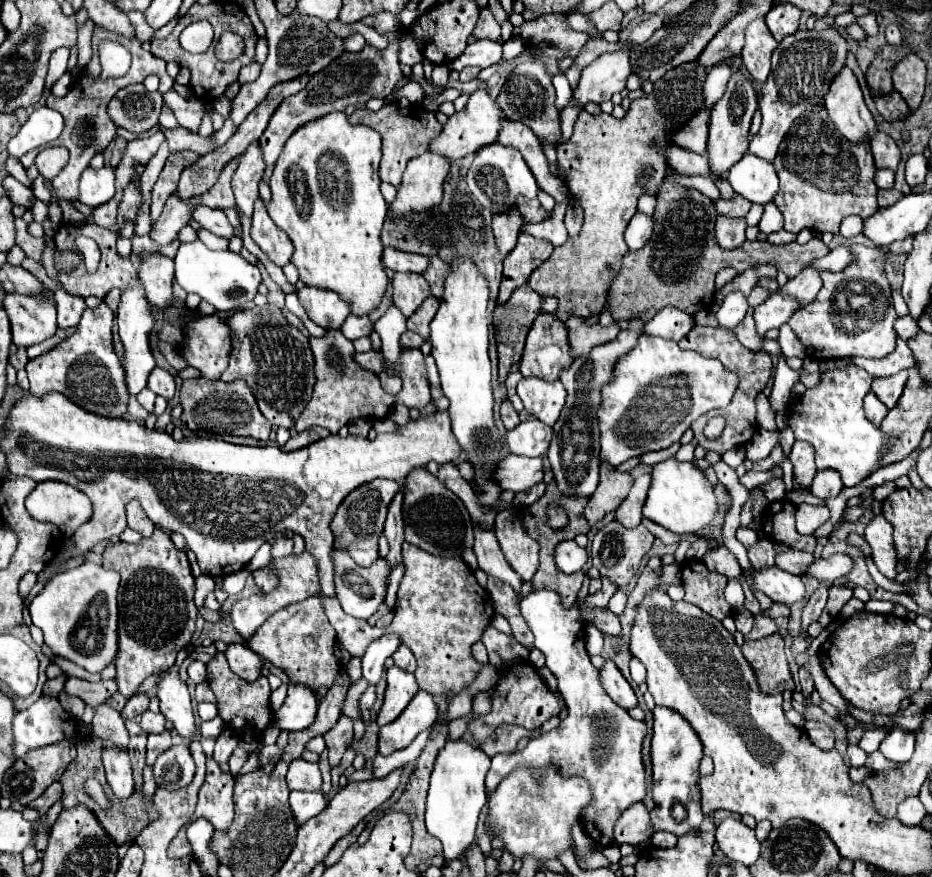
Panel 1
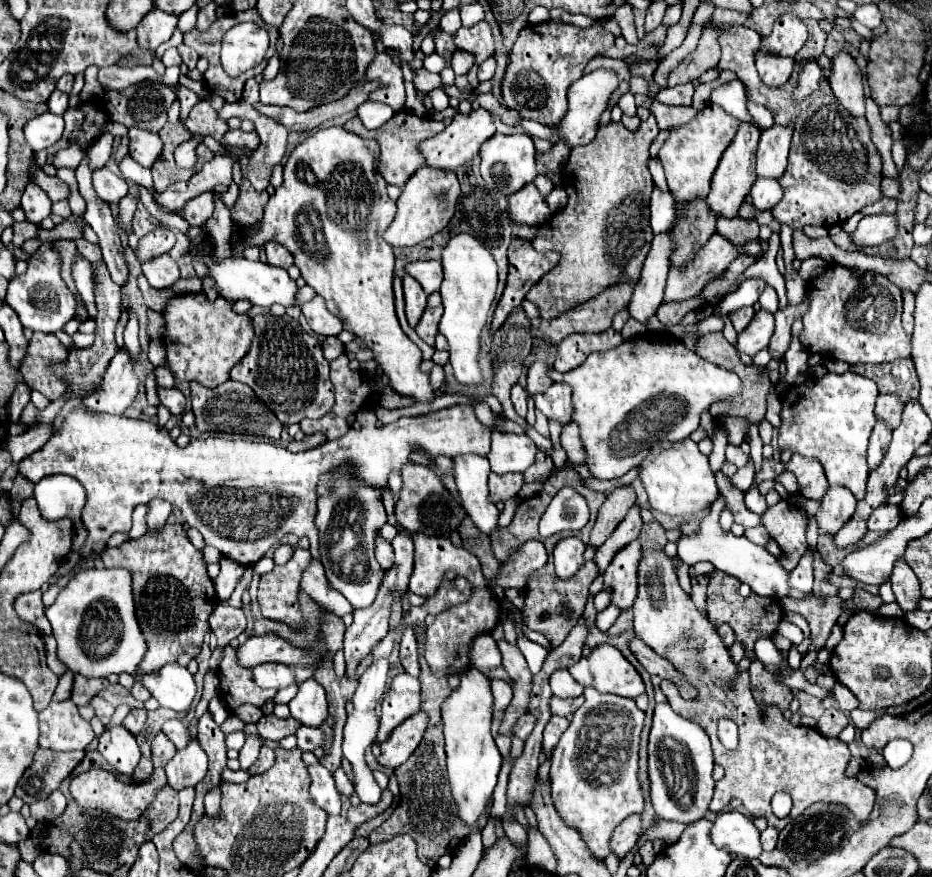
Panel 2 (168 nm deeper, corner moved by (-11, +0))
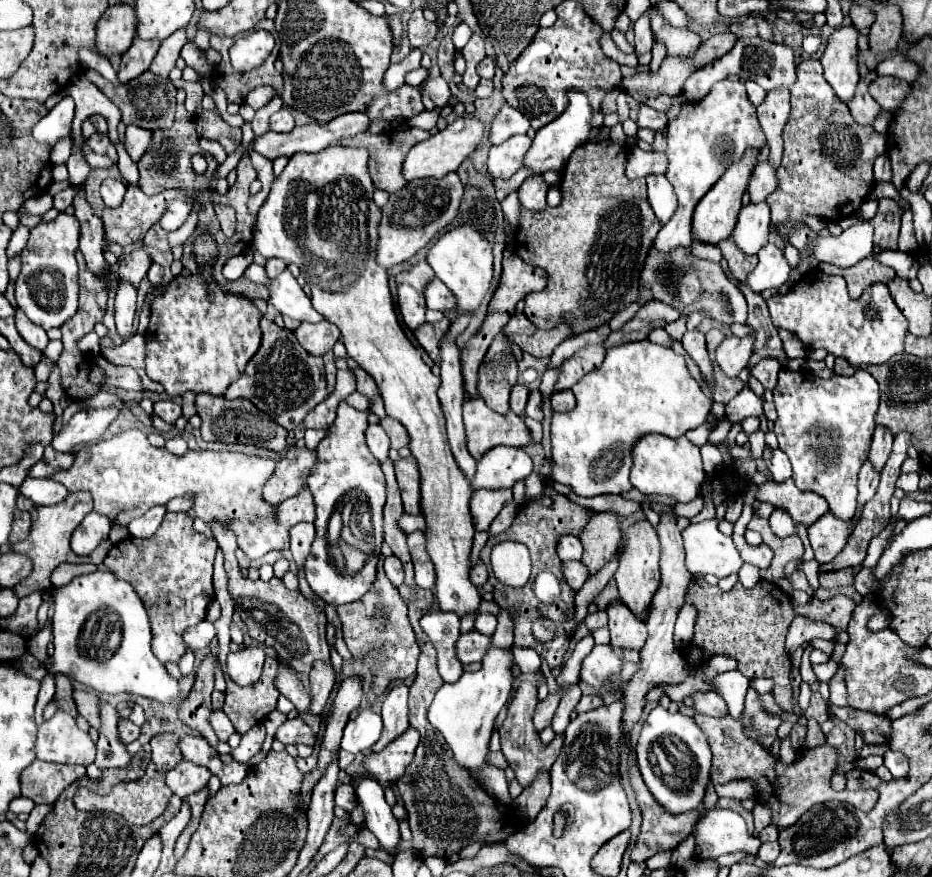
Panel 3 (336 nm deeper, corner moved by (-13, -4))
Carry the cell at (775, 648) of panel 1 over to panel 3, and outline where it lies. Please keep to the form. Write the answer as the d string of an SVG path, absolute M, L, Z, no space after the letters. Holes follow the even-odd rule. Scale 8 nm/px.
M749 687L747 691L745 709L743 709L743 725L747 727L749 735L761 741L763 747L767 749L777 739L777 727L781 725L781 717L763 709L759 701L759 693L753 687Z

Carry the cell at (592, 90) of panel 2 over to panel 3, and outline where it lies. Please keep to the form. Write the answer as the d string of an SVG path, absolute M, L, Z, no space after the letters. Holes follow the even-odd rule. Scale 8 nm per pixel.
M569 91L567 93L569 97L569 105L567 109L555 119L551 121L549 125L545 125L543 129L537 131L535 139L533 139L533 145L531 149L527 151L525 159L523 159L523 165L525 167L531 167L533 171L537 173L545 173L545 171L561 171L565 165L567 165L567 159L569 155L583 143L587 143L589 139L589 133L591 133L591 117L593 117L593 107L589 103L589 97L585 91Z

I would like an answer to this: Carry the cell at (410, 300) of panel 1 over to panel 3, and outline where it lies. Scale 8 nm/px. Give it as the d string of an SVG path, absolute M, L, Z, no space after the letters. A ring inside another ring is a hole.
M399 285L397 293L399 293L399 311L403 315L403 321L413 331L425 323L425 311L427 311L425 297L423 293L415 293L415 289L411 289L409 285Z

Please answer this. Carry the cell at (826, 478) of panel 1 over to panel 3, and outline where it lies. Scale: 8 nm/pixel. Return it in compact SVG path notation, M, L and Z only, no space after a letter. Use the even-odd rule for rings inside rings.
M831 511L809 527L809 543L813 547L815 559L821 565L831 561L845 547L851 535L851 527L853 521L839 521Z

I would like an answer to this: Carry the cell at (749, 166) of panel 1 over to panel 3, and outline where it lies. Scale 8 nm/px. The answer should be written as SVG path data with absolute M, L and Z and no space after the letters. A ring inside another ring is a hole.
M765 201L745 205L739 213L733 231L737 247L745 255L755 255L769 239L769 225L771 225L771 209L767 209Z

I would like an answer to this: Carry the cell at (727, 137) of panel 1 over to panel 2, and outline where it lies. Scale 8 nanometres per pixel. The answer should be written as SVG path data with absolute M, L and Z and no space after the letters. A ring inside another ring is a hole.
M741 123L741 129L737 131L733 143L727 147L727 151L723 153L721 161L719 161L719 167L713 175L713 181L711 181L711 191L709 195L705 197L707 201L707 207L717 215L717 217L737 217L737 211L741 207L741 203L745 201L745 197L749 195L757 175L755 175L755 151L757 151L757 143L759 143L759 131L749 125L749 123Z

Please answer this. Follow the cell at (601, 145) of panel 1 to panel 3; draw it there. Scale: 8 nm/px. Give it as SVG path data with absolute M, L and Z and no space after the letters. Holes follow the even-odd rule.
M605 139L601 143L593 143L593 141L587 141L585 145L581 145L579 149L573 151L573 155L569 157L569 163L565 165L563 169L563 177L561 177L561 193L563 193L563 201L559 207L555 209L545 209L545 211L527 211L527 209L521 209L521 225L517 229L517 235L515 235L515 241L517 241L517 255L531 263L531 265L539 265L543 267L549 277L547 277L547 287L539 293L529 293L525 297L525 315L539 327L539 329L553 329L559 321L573 321L577 325L577 329L593 329L593 327L599 327L603 323L607 323L617 311L625 309L629 303L637 301L637 293L639 293L639 273L643 271L643 265L645 265L645 259L647 259L647 253L661 229L661 223L659 219L655 217L651 205L647 203L647 183L645 179L627 179L625 177L625 165L627 165L627 147L625 145L619 145L611 139Z

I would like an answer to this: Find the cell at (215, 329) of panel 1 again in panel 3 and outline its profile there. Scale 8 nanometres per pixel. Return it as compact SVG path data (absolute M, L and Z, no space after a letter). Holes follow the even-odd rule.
M203 235L195 239L193 251L197 261L205 265L205 273L175 277L167 291L151 303L151 323L145 333L147 375L161 383L171 399L185 391L223 395L227 387L239 379L261 343L261 313L255 309L253 301L241 295L223 293L217 283L203 279L211 277L209 265L217 257L213 237Z

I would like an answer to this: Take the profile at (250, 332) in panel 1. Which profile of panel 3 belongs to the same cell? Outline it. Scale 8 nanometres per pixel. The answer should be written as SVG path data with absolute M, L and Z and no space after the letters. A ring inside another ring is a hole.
M261 319L263 339L255 357L247 363L243 375L227 389L227 399L245 397L257 405L257 409L271 415L287 431L293 431L309 409L329 397L327 381L323 373L323 359L311 357L287 327L279 327L275 321Z

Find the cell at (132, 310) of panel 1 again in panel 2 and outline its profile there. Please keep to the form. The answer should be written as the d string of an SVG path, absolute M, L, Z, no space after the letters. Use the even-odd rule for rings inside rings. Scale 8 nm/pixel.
M119 351L111 359L97 393L91 393L89 397L85 397L81 405L89 413L121 415L133 403L137 395L137 385L139 385L139 379L131 371L129 355Z

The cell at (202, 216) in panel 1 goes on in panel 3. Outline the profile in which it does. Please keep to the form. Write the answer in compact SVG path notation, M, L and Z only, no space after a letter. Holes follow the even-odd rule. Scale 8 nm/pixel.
M175 199L175 201L169 203L169 207L163 213L163 217L161 217L159 223L161 223L161 227L165 231L175 231L175 229L179 229L187 221L189 213L191 213L191 205L185 203L185 201L177 201Z

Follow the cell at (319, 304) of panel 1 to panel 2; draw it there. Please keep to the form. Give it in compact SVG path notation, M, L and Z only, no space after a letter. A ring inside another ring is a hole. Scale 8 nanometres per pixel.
M315 297L315 299L307 301L307 303L303 303L301 311L303 311L311 331L317 333L317 335L329 337L329 335L339 335L343 331L341 321L337 321L337 317L333 317L325 309L325 303L321 301L321 297Z

